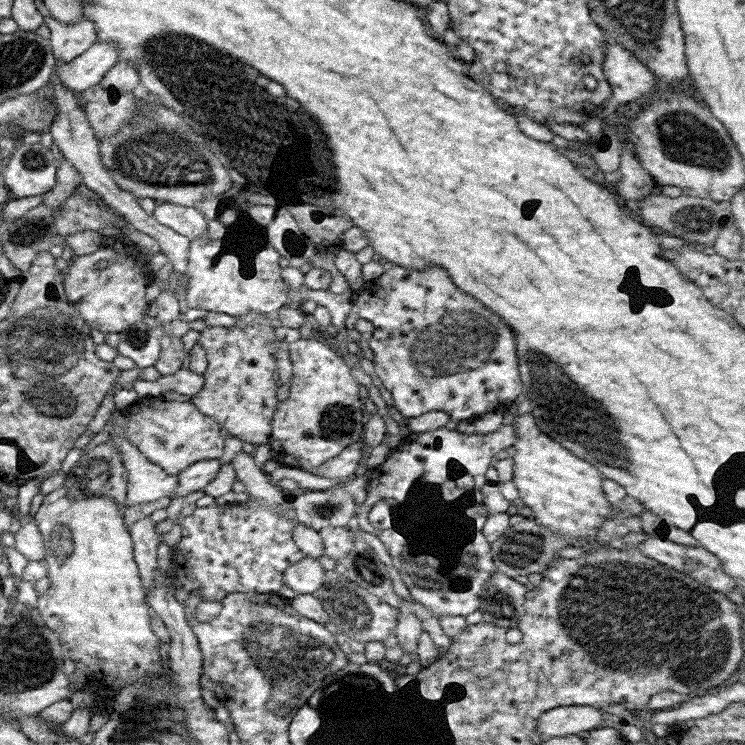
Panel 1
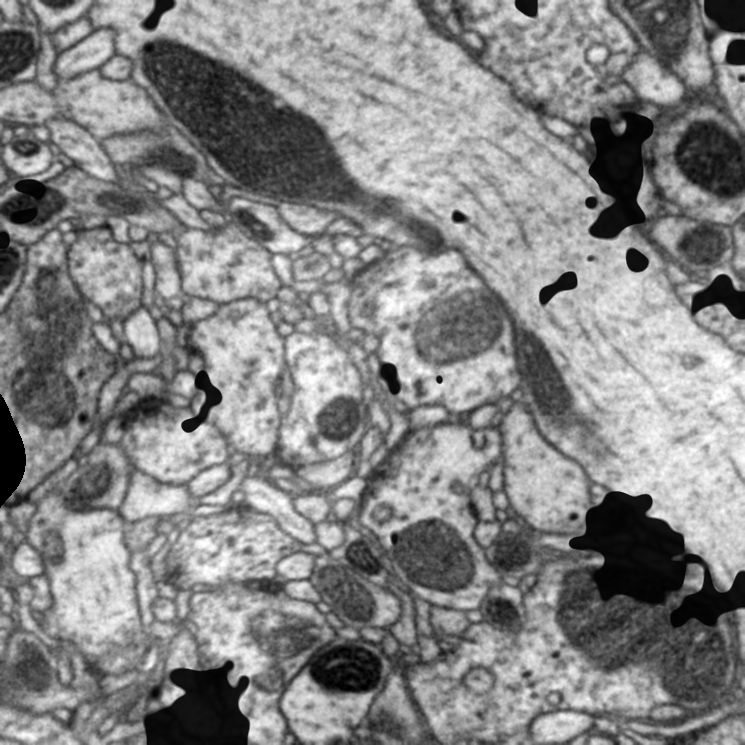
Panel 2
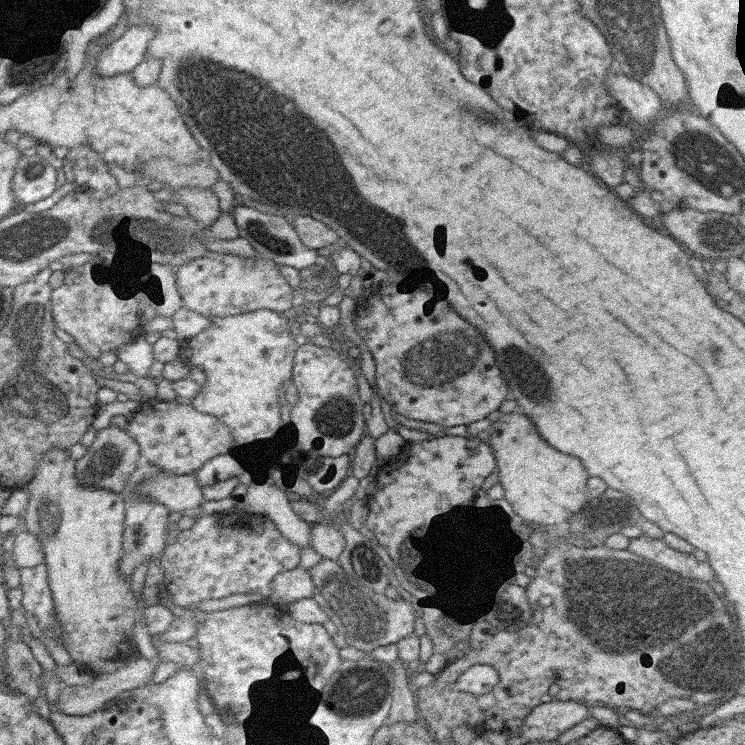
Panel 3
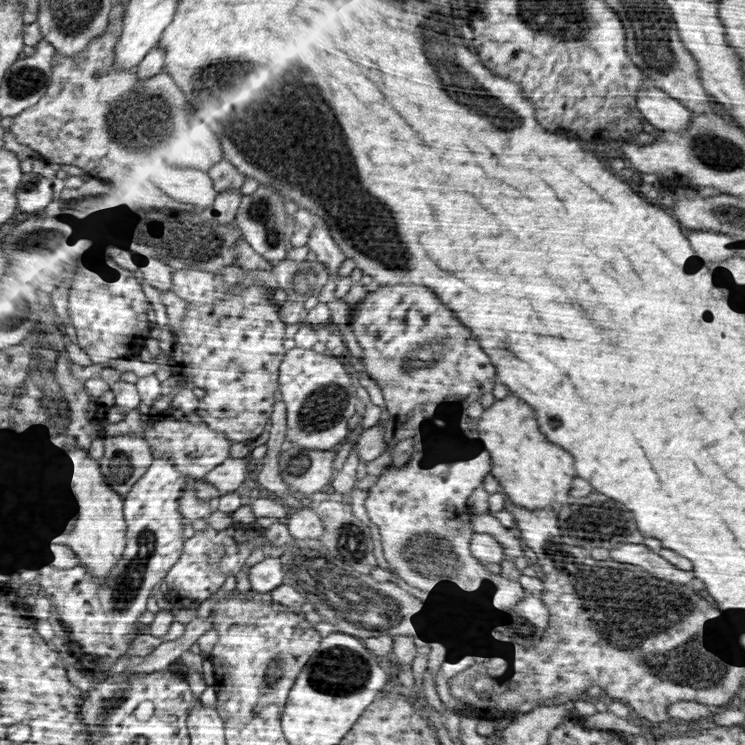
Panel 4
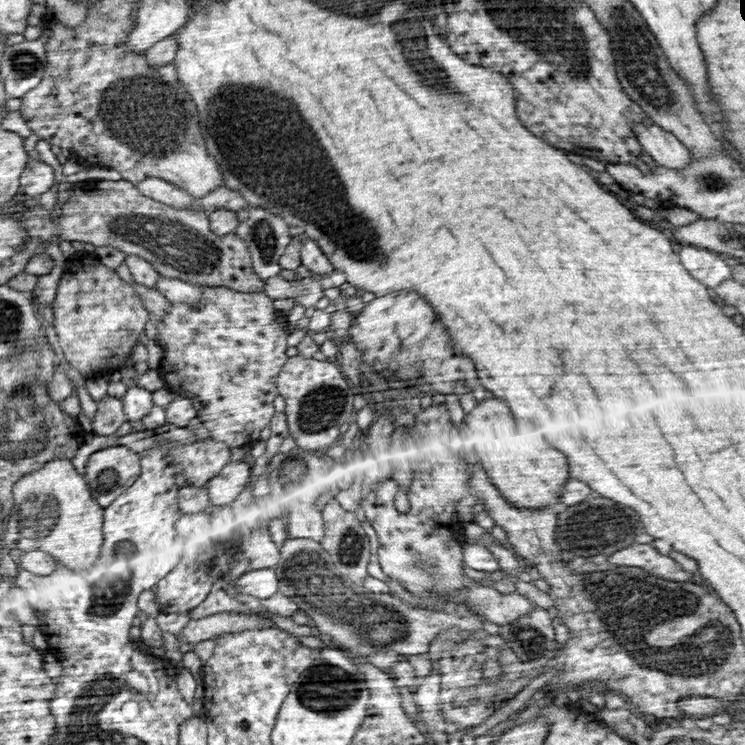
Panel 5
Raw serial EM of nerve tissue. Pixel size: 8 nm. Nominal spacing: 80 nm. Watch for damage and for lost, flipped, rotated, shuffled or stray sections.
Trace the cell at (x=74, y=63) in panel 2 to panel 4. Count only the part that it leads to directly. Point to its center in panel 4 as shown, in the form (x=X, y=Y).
(x=151, y=9)

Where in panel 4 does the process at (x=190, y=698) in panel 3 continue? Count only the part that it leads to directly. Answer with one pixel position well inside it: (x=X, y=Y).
(x=208, y=734)

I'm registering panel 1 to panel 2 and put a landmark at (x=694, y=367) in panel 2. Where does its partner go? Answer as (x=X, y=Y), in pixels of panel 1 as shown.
(x=702, y=347)

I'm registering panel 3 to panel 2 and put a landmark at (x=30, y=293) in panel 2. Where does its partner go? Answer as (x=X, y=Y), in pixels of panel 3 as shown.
(x=14, y=328)

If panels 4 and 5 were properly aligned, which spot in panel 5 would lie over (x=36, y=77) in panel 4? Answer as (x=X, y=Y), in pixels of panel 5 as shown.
(x=38, y=60)

